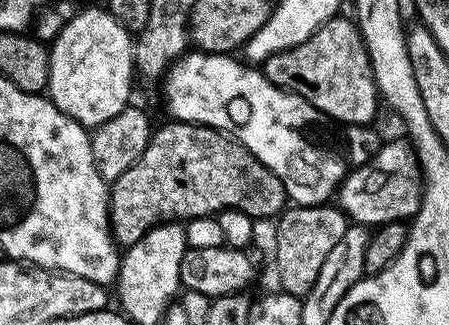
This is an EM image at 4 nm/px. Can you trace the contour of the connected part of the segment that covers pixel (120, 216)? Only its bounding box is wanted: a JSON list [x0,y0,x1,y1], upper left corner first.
[109,120,288,247]

